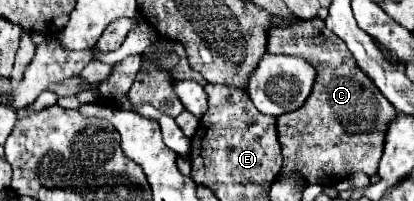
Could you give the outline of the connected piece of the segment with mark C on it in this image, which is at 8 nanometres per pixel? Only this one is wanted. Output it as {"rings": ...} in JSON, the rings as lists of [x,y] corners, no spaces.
{"rings":[[[322,18],[312,20],[300,20],[292,22],[288,26],[272,26],[268,28],[268,54],[286,54],[286,56],[302,56],[308,64],[316,70],[316,80],[312,86],[312,94],[294,112],[288,112],[284,116],[276,118],[276,130],[278,130],[278,142],[284,156],[284,174],[300,172],[304,178],[308,178],[308,184],[336,184],[342,178],[346,178],[352,172],[364,172],[368,176],[378,172],[380,154],[384,148],[384,130],[388,128],[388,118],[396,114],[396,108],[376,90],[374,82],[356,66],[350,50],[344,46],[344,42],[332,34]]]}

